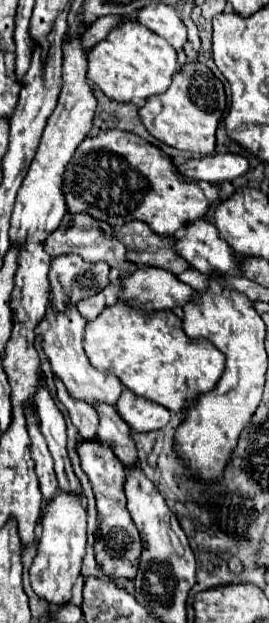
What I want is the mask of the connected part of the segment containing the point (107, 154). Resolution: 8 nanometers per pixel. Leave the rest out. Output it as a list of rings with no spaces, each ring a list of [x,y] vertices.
[[[101,131],[97,137],[85,137],[65,167],[65,205],[69,213],[87,213],[111,227],[137,219],[153,227],[157,235],[173,235],[189,221],[205,217],[219,193],[211,183],[231,181],[247,171],[249,161],[235,153],[191,157],[175,169],[173,161],[145,139],[125,131]]]

